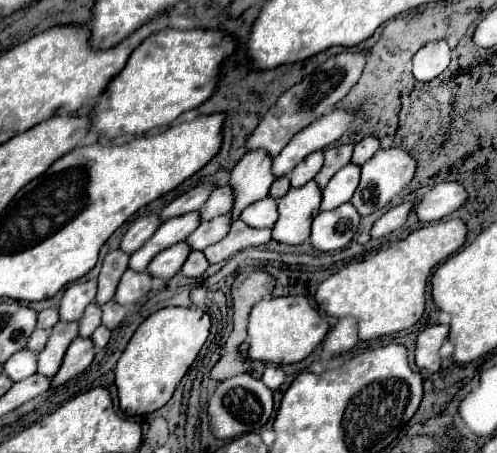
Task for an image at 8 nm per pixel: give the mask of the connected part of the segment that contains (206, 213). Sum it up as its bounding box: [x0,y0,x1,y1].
[199,185,233,221]

